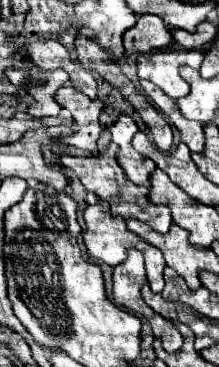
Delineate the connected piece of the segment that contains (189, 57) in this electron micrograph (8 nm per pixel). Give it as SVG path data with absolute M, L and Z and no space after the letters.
M154 51L138 57L138 77L152 81L172 99L180 99L188 95L190 87L180 77L178 67L188 65L192 69L200 69L202 59L202 51Z

